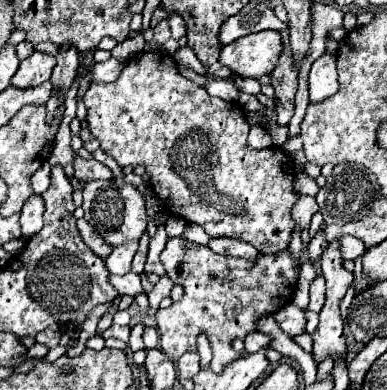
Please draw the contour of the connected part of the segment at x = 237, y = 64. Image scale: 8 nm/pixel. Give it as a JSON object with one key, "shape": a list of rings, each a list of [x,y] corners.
{"shape":[[[264,30],[226,44],[222,48],[220,62],[242,78],[260,78],[274,70],[280,48],[280,32]]]}

